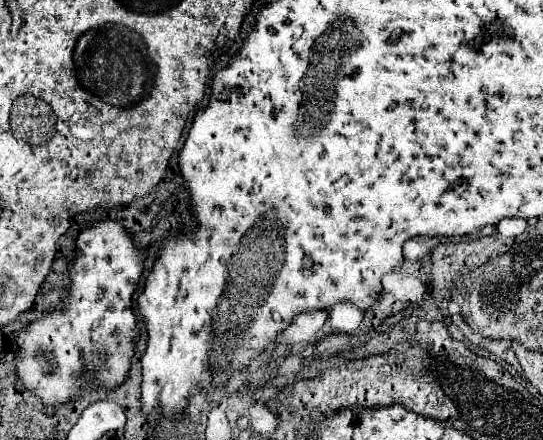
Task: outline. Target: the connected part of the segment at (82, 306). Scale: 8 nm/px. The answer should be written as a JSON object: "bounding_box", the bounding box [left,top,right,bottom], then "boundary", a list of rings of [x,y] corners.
{"bounding_box":[16,221,144,405],"boundary":[[[114,221],[90,225],[78,235],[76,245],[80,251],[70,269],[72,287],[68,301],[62,305],[62,311],[54,311],[52,315],[26,325],[16,337],[16,345],[20,349],[20,361],[16,367],[18,375],[26,383],[26,387],[44,401],[44,405],[66,403],[70,401],[70,397],[78,395],[78,371],[84,365],[86,369],[94,371],[98,385],[104,385],[108,389],[120,385],[130,369],[130,357],[134,355],[134,339],[138,337],[136,317],[132,313],[132,293],[142,273],[144,253],[132,245],[124,227]]]}

